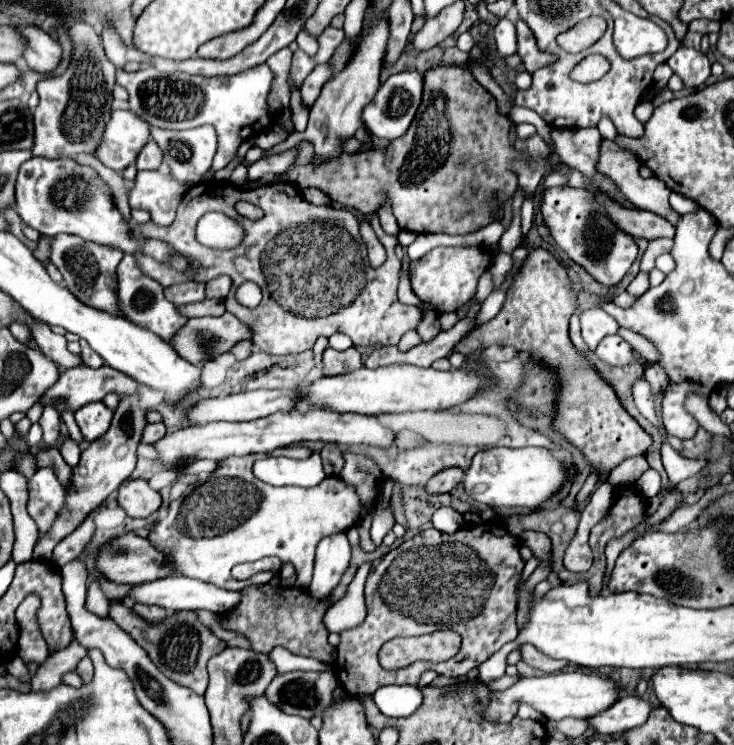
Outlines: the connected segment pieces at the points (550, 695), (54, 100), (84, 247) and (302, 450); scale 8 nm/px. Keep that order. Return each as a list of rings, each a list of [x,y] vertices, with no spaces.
[[[557,672],[545,674],[539,678],[519,678],[511,688],[497,690],[489,696],[489,706],[483,710],[483,718],[491,722],[511,722],[517,716],[517,708],[521,702],[535,708],[541,716],[549,720],[561,718],[591,718],[603,710],[607,710],[613,702],[619,700],[619,686],[607,678],[591,676],[583,672]]]
[[[75,20],[67,30],[73,42],[69,68],[61,76],[45,78],[37,84],[39,106],[35,110],[35,146],[33,156],[63,158],[79,152],[95,154],[103,128],[111,118],[111,92],[115,86],[117,66],[105,56],[101,36],[85,20]]]
[[[59,234],[59,236],[55,236],[55,240],[51,244],[51,262],[55,262],[55,266],[63,274],[65,286],[81,302],[87,302],[89,306],[105,310],[109,314],[121,316],[117,298],[115,298],[115,284],[117,284],[115,268],[121,262],[121,252],[117,248],[103,248],[103,246],[91,244],[79,236]]]
[[[303,445],[285,446],[285,448],[277,448],[271,452],[271,456],[282,456],[295,459],[305,459],[312,453],[308,447]]]

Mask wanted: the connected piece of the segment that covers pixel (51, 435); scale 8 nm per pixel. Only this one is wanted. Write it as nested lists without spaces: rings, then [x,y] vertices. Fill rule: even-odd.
[[[47,404],[45,406],[45,412],[39,420],[41,428],[43,428],[43,442],[45,444],[55,444],[59,440],[59,424],[61,424],[61,418],[59,418],[59,412],[55,406]]]

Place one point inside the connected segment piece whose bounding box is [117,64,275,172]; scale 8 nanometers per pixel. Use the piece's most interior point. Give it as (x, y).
(237, 106)

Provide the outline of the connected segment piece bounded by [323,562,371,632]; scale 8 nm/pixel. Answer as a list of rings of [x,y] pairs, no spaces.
[[[371,562],[361,564],[345,598],[341,598],[337,604],[333,604],[327,610],[323,622],[329,632],[343,632],[347,628],[359,626],[365,620],[367,608],[365,608],[365,600],[363,600],[363,584],[369,574],[369,568],[371,568]]]

